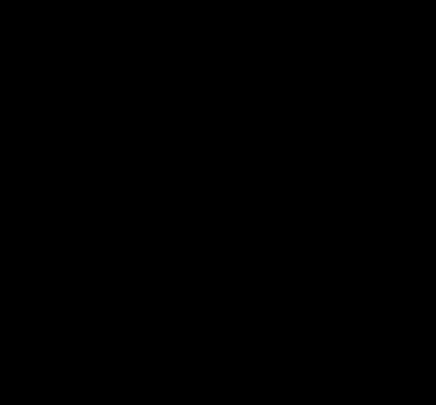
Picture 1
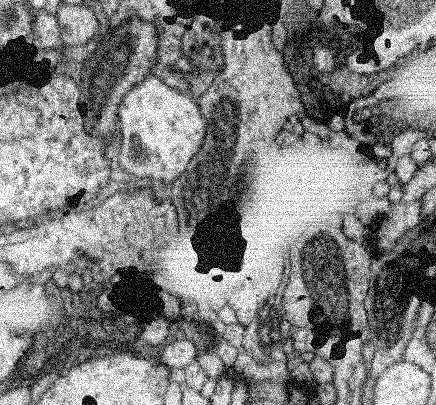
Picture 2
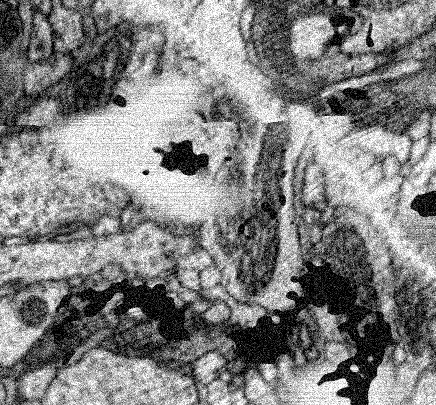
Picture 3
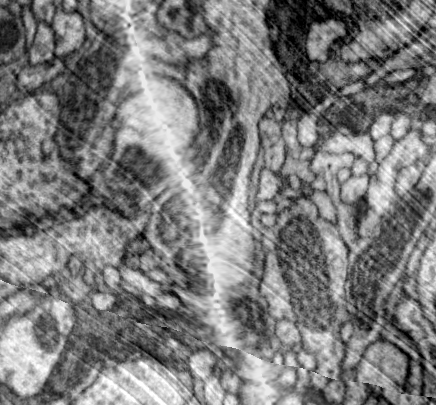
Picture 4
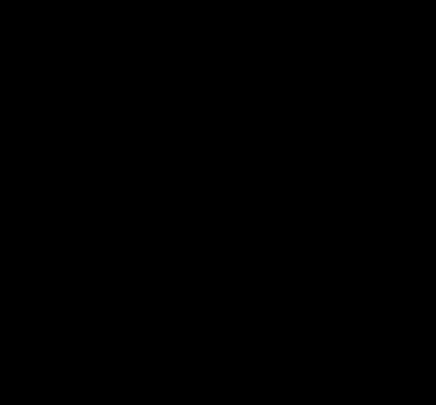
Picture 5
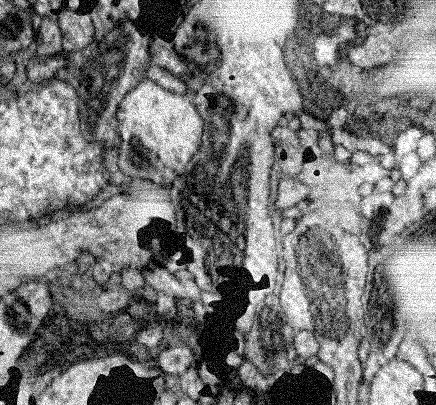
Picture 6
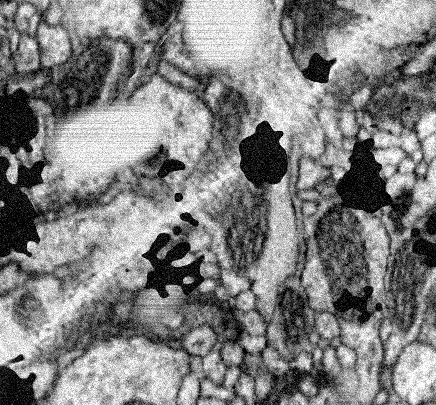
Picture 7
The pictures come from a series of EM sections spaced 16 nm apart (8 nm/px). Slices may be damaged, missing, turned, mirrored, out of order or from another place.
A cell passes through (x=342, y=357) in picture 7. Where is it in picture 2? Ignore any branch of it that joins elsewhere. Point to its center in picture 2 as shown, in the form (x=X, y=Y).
(x=323, y=370)

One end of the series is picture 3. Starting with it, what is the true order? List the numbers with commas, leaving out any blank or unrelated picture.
3, 4, 7, 6, 2

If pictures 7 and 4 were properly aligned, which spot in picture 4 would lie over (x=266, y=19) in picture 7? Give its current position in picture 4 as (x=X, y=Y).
(x=250, y=12)

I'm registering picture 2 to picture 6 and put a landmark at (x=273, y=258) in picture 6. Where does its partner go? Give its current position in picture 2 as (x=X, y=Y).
(x=279, y=262)

